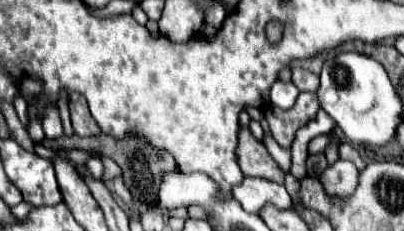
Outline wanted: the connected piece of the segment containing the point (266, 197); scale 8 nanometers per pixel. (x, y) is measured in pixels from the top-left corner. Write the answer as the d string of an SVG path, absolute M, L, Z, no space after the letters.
M245 177L243 183L231 187L233 189L233 197L243 205L243 209L247 213L259 213L259 209L265 203L273 203L279 209L289 209L291 201L289 201L289 193L283 185L279 183L271 183L267 179L251 179Z

